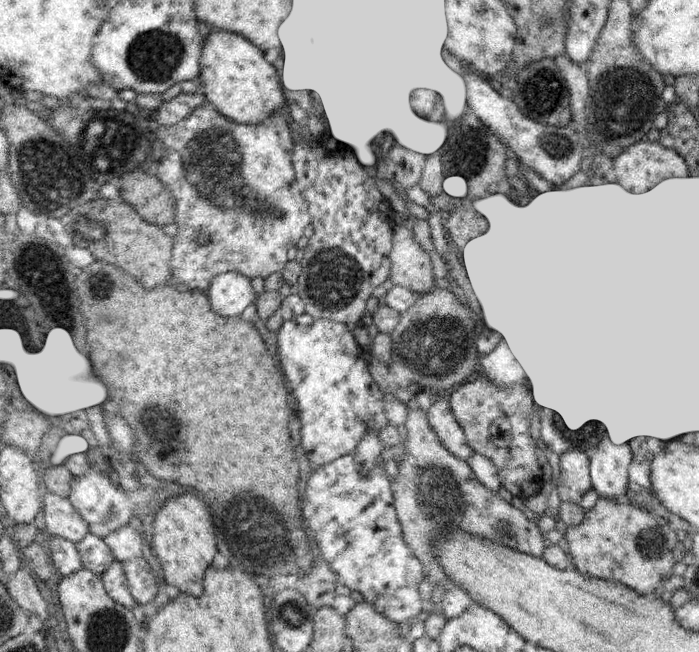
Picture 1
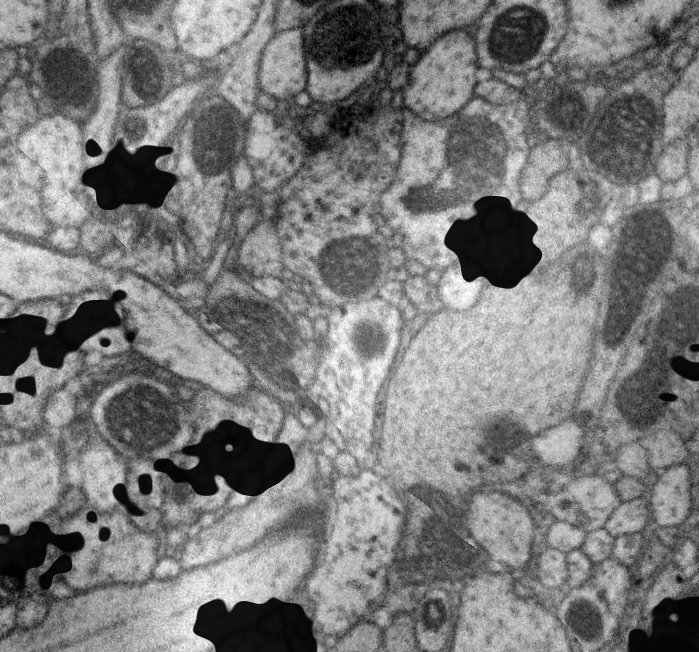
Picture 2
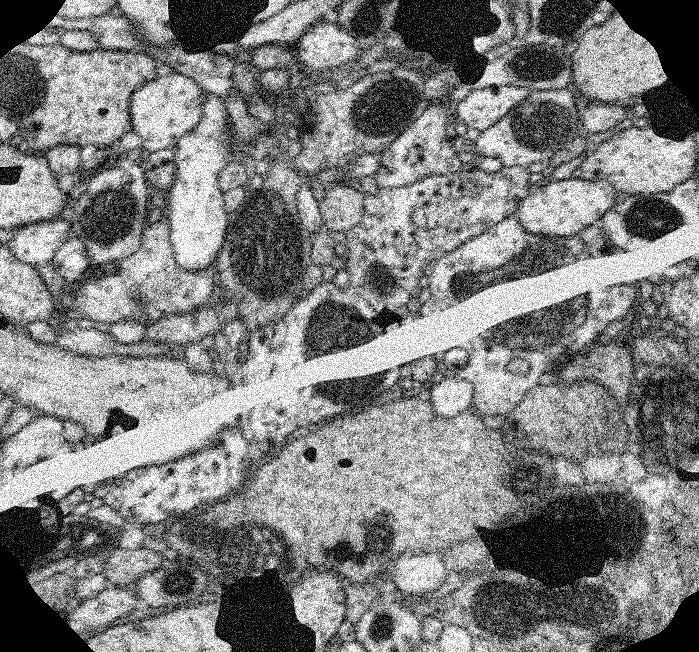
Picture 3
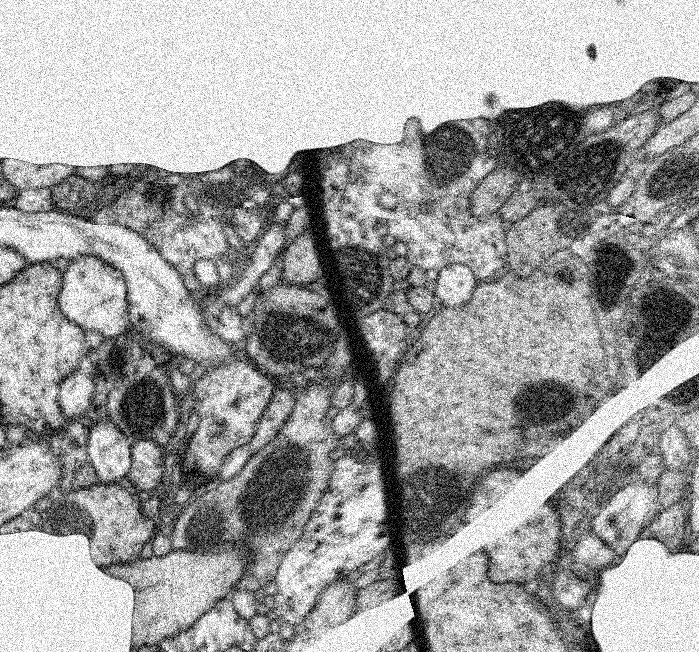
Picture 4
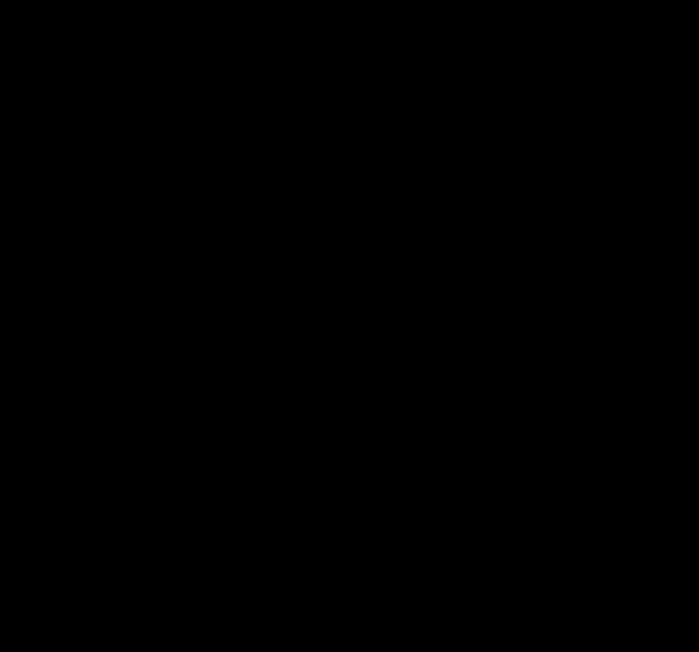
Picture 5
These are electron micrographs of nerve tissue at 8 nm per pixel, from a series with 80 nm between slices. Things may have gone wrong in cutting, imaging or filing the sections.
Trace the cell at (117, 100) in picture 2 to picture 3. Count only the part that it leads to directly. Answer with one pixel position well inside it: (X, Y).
(286, 27)

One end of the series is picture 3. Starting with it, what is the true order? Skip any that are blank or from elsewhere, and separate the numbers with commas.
3, 2, 1, 4

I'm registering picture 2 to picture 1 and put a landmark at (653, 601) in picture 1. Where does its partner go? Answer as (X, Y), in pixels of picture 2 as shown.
(66, 603)

